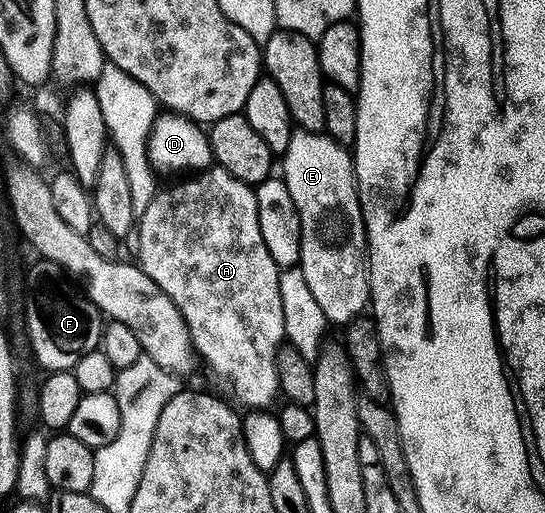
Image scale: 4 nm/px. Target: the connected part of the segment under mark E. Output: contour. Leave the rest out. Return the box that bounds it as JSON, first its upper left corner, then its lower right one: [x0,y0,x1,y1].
[280,130,370,325]

